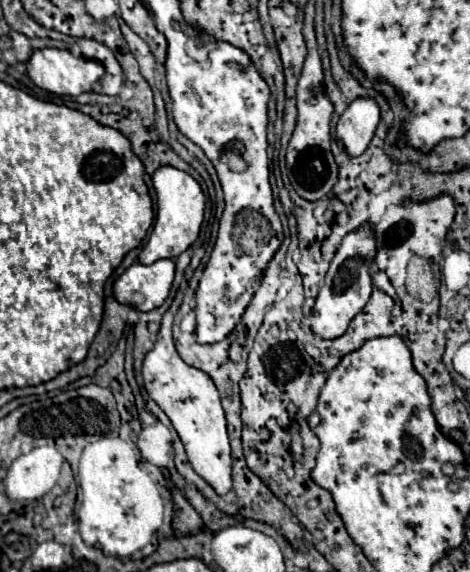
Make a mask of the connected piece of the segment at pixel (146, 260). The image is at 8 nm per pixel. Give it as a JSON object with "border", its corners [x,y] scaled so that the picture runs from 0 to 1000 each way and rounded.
{"border":[[[340,290],[323,304],[323,322],[332,332],[332,385],[315,423],[306,427],[294,455],[302,462],[323,462],[345,451],[374,451],[421,416],[426,392],[434,385],[434,339],[426,322],[396,301],[370,290]]]}

